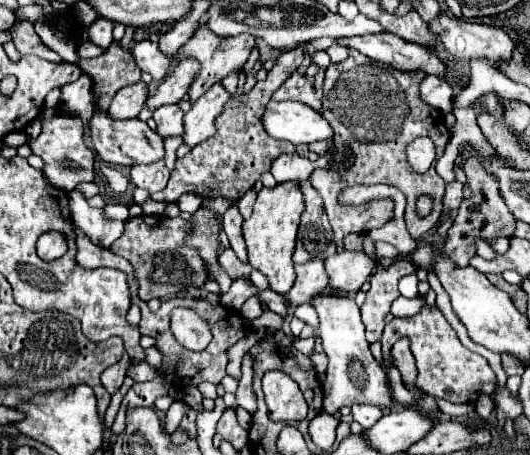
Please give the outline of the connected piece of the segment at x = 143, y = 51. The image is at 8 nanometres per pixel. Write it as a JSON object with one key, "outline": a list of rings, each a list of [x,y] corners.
{"outline":[[[141,40],[133,46],[133,58],[137,62],[137,66],[141,68],[141,72],[151,74],[153,82],[161,82],[171,68],[171,58],[167,54],[163,54],[159,50],[159,44],[151,42],[151,40]]]}

